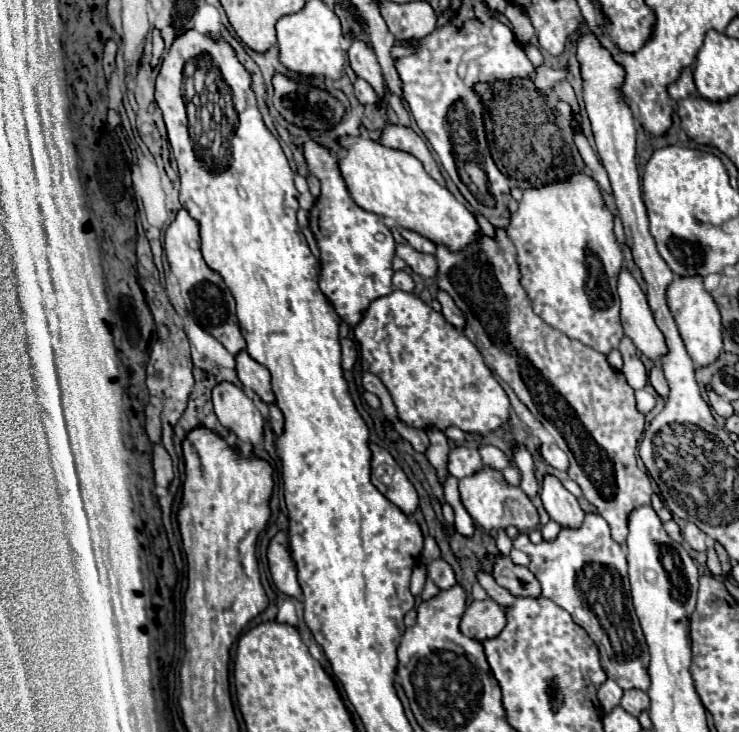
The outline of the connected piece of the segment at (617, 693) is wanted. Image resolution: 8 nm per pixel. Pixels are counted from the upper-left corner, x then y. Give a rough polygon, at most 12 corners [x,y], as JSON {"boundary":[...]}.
{"boundary":[[606,679],[598,691],[604,713],[620,705],[622,689]]}

